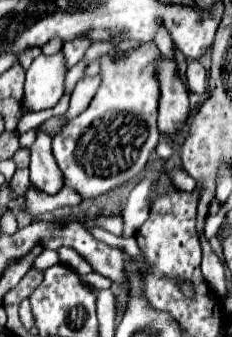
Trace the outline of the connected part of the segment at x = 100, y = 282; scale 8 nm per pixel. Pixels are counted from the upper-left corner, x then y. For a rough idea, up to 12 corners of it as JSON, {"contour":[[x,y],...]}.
{"contour":[[98,273],[82,275],[82,283],[94,291],[110,289],[110,279]]}

